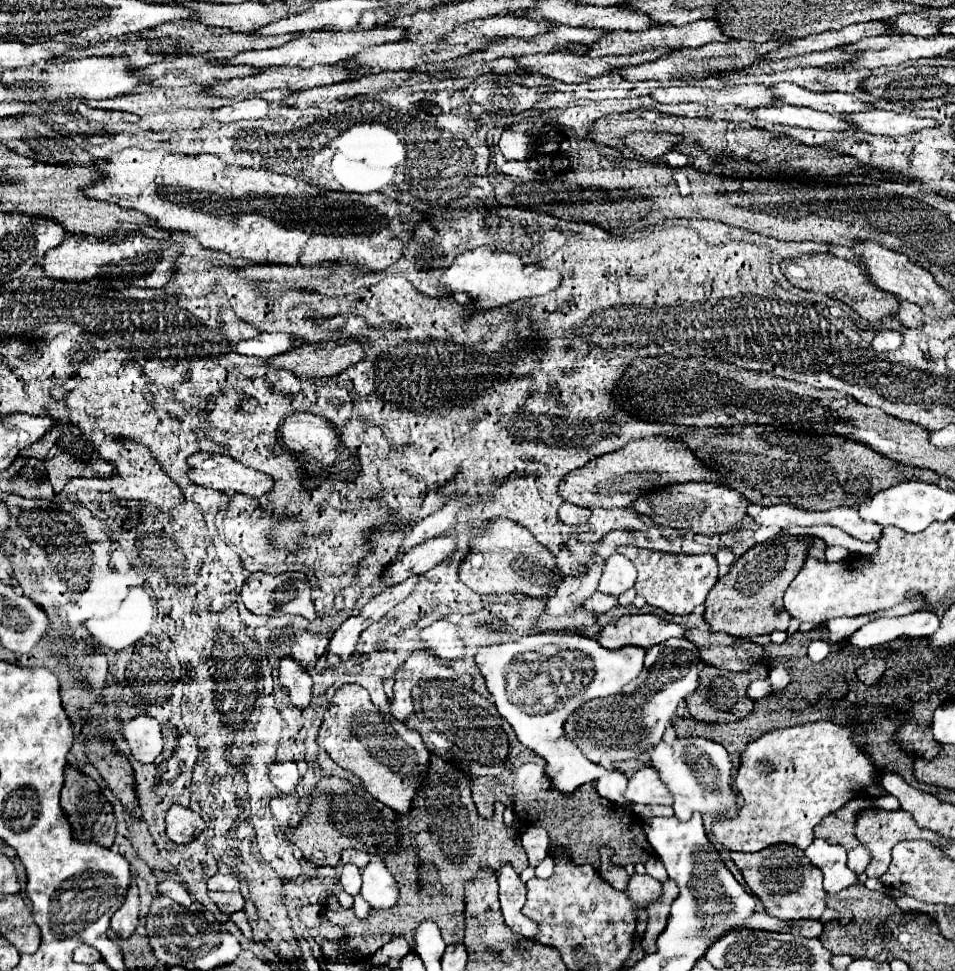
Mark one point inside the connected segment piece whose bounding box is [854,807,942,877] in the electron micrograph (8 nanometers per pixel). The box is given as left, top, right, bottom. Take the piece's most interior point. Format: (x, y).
(878, 830)

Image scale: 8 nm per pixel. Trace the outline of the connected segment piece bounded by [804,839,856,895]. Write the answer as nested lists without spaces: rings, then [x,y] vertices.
[[[816,839],[806,851],[806,857],[818,865],[824,873],[824,891],[836,895],[856,881],[856,873],[846,867],[846,849],[830,845],[824,839]]]

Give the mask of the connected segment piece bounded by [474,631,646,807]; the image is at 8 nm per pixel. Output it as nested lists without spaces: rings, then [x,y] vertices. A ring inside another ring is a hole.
[[[546,631],[484,647],[474,655],[474,661],[498,713],[512,725],[520,743],[546,761],[546,775],[556,785],[556,791],[574,793],[584,783],[596,783],[600,797],[626,807],[624,791],[628,779],[618,771],[606,771],[590,763],[576,743],[564,737],[564,721],[582,703],[620,693],[642,671],[644,655],[646,649],[636,645],[610,651],[600,647],[596,639],[584,635]]]

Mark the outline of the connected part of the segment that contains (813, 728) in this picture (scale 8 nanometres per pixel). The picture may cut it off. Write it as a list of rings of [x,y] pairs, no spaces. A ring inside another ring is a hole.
[[[816,721],[804,723],[788,729],[770,731],[756,741],[752,741],[744,753],[740,755],[740,769],[734,779],[734,789],[744,797],[742,807],[734,817],[716,817],[712,825],[712,835],[722,843],[728,851],[742,851],[742,853],[756,853],[760,849],[786,843],[798,849],[806,849],[814,841],[814,827],[830,813],[840,809],[844,803],[856,797],[878,797],[884,793],[880,787],[878,773],[860,747],[854,745],[856,733],[848,727],[830,723],[830,721]]]

